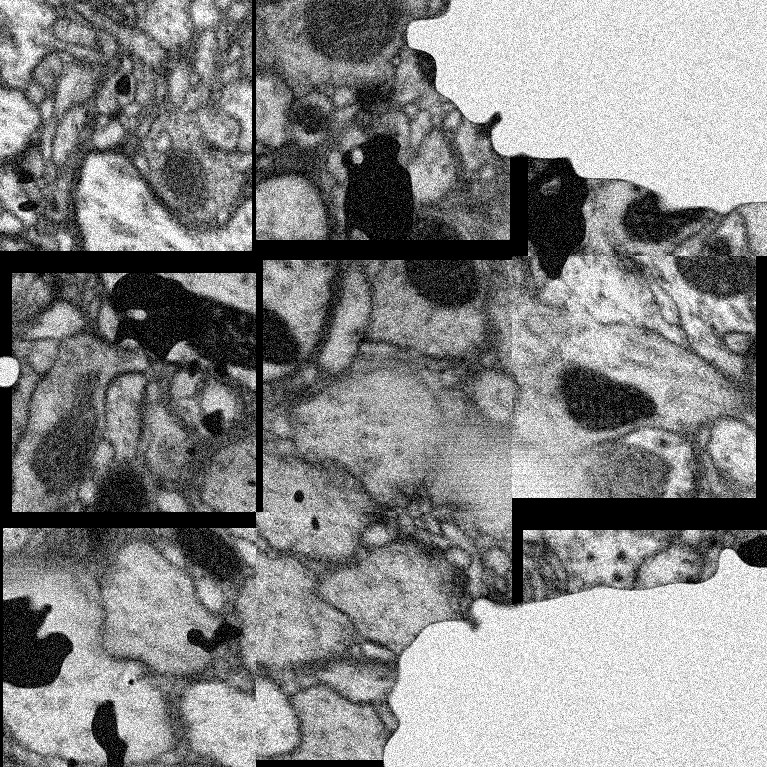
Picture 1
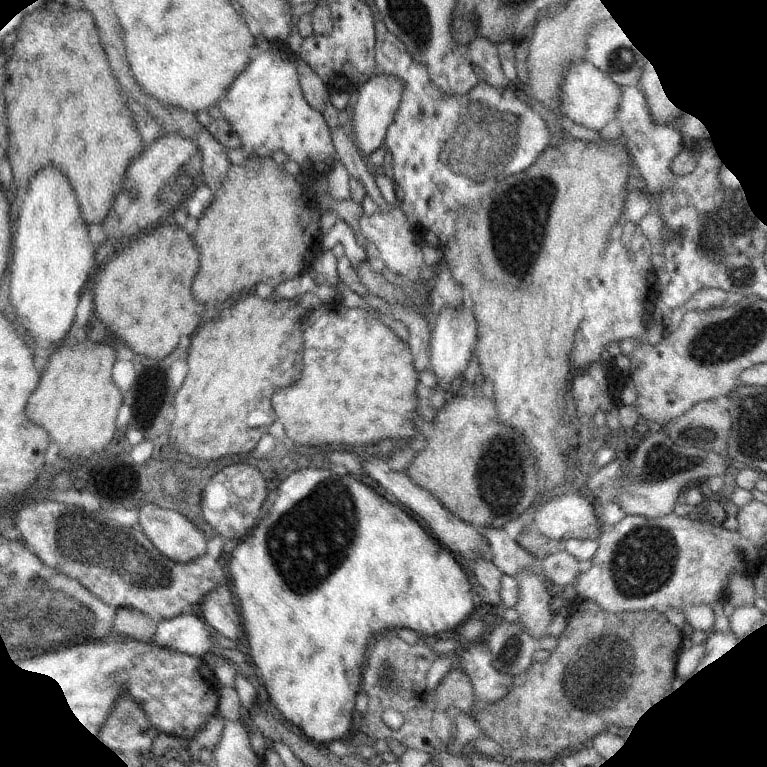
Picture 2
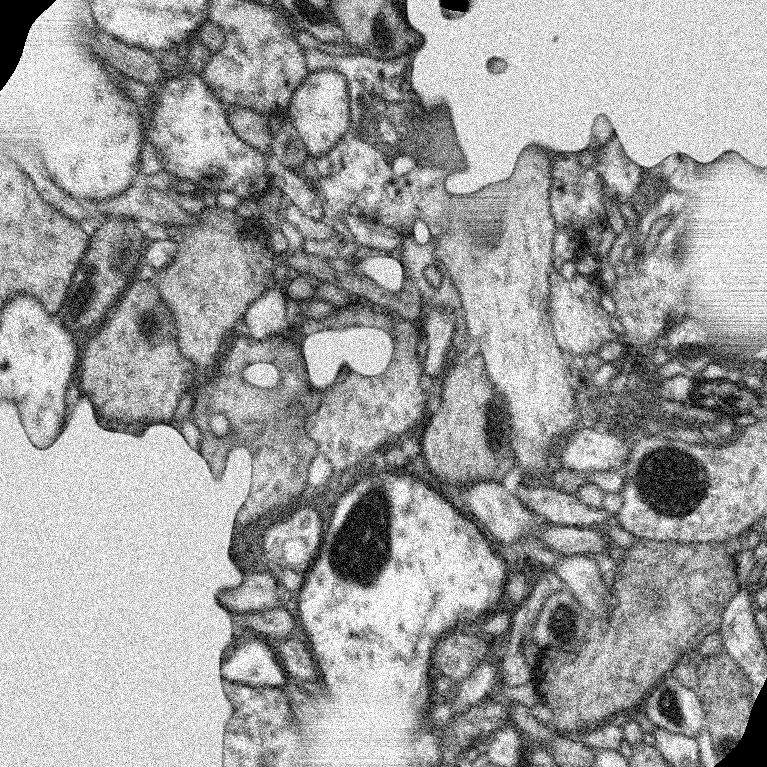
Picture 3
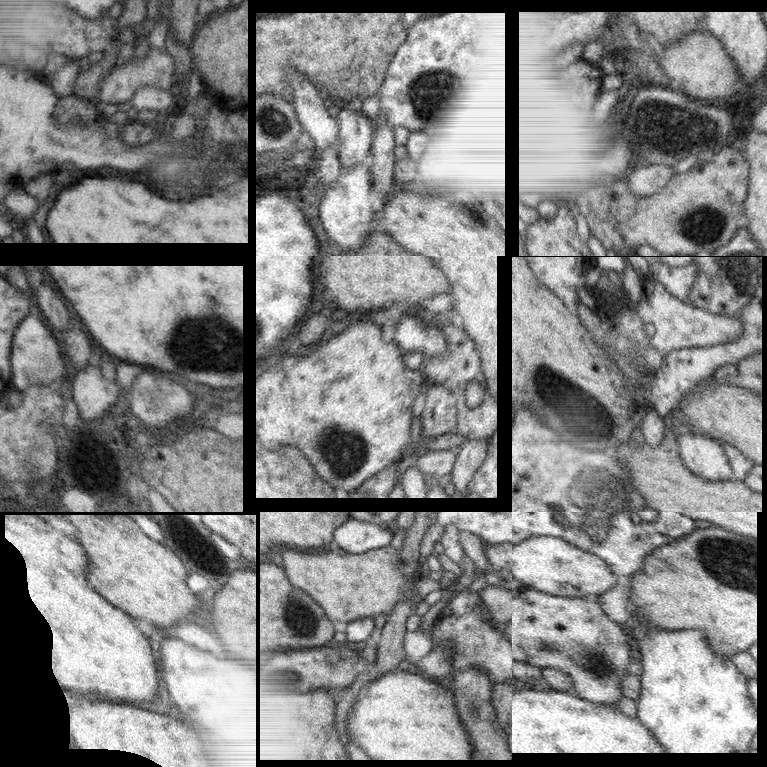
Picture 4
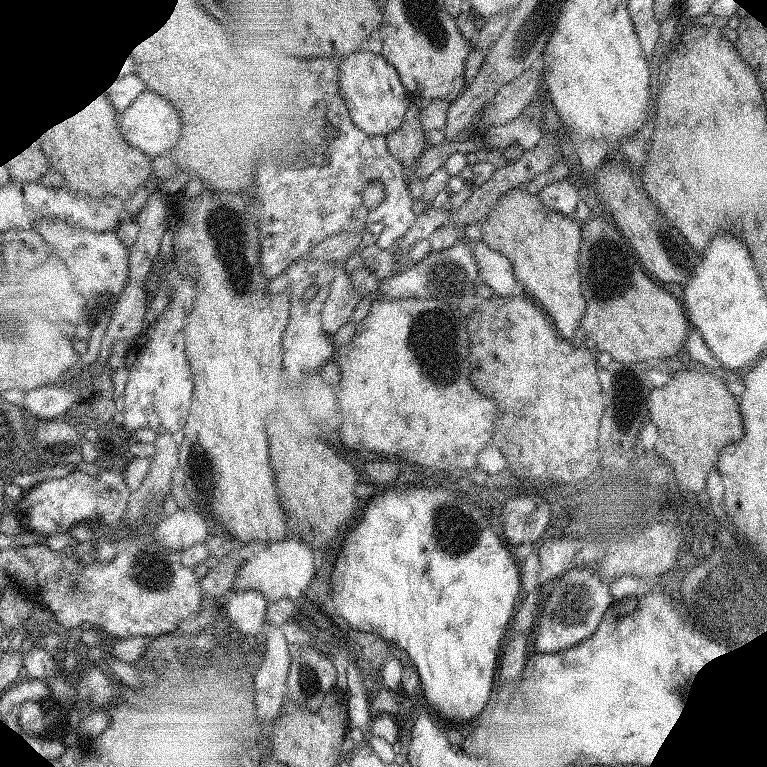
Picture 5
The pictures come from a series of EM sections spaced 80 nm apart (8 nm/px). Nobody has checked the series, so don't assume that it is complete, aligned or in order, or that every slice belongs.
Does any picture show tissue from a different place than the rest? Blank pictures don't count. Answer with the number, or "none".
none

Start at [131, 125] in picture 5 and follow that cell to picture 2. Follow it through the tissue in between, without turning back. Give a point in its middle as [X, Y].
[589, 94]

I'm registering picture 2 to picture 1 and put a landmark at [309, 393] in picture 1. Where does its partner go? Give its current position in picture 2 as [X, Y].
[324, 441]

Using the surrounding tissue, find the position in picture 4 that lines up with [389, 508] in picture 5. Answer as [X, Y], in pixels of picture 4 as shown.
[285, 301]

